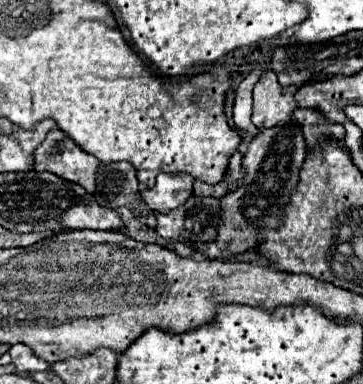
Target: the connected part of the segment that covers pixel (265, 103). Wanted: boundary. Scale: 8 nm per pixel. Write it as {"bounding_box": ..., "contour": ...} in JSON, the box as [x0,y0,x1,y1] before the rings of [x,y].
{"bounding_box":[252,68,298,130],"contour":[[[266,68],[260,82],[254,86],[254,110],[252,122],[258,130],[290,122],[292,110],[296,108],[294,92],[298,86],[280,86],[276,74]]]}

